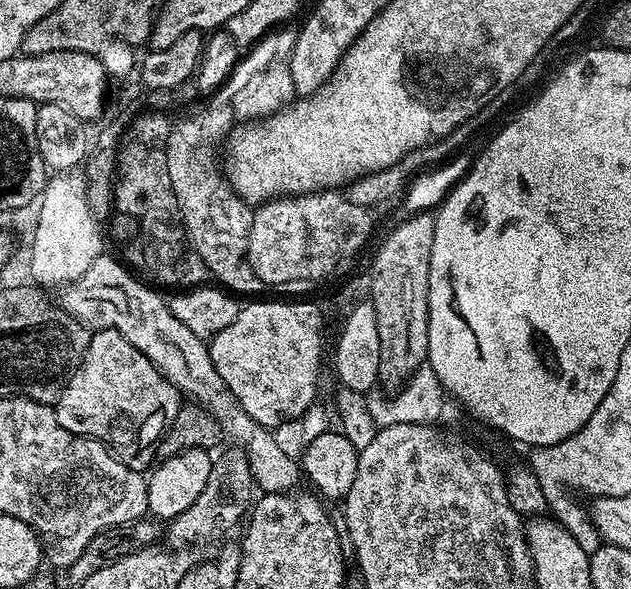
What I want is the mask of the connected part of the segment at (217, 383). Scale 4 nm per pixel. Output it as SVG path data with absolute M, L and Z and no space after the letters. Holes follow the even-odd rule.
M100 256L76 282L62 287L63 309L79 319L92 331L116 330L133 344L161 371L167 379L192 403L203 406L221 424L224 435L232 438L236 447L242 448L249 460L255 485L263 494L279 494L293 490L301 482L301 466L279 447L268 427L257 424L237 405L233 392L221 380L211 359L208 343L199 338L177 316L173 316L168 299L162 298L158 289L140 280L122 261ZM300 478L300 482L299 482Z

